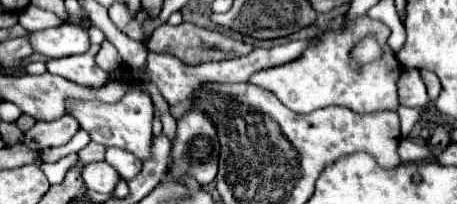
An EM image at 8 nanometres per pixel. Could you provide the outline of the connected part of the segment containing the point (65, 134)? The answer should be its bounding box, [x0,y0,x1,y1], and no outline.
[23,117,79,151]

